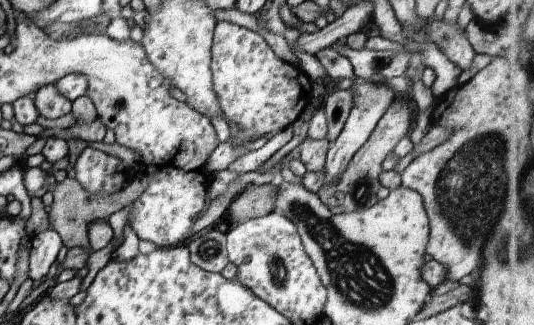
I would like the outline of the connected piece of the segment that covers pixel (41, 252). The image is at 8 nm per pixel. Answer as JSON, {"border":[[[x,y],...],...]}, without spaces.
{"border":[[[51,227],[32,238],[29,253],[29,277],[34,281],[34,286],[40,285],[42,279],[48,277],[53,267],[52,263],[57,262],[62,246],[60,234]]]}

